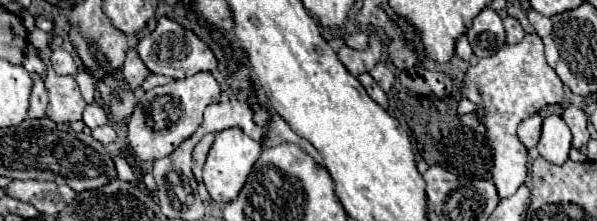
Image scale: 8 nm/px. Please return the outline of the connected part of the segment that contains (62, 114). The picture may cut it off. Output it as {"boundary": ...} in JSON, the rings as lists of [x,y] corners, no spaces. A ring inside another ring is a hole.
{"boundary":[[[49,47],[40,50],[40,59],[47,67],[45,88],[49,92],[49,106],[47,116],[53,122],[75,122],[81,120],[85,100],[79,92],[75,78],[71,76],[57,76],[51,67]]]}

